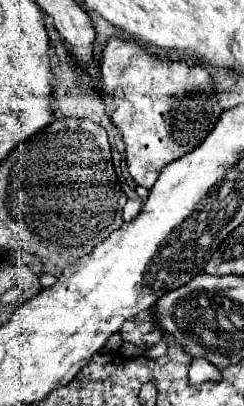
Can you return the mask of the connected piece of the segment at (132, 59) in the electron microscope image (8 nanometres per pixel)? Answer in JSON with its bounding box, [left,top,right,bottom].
[100,38,222,190]

